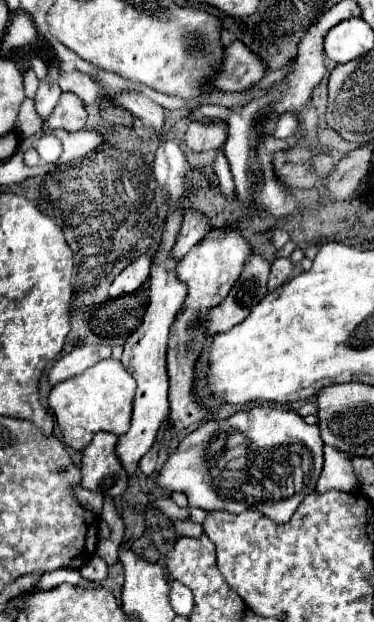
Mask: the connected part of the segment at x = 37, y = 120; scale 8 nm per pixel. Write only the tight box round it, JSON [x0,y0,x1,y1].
[17,99,43,139]

